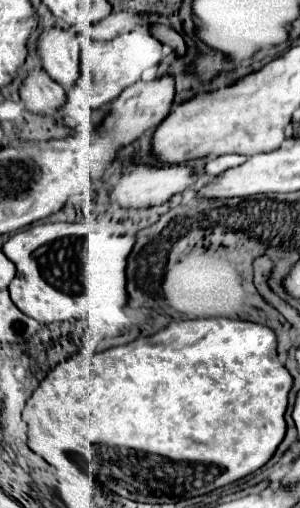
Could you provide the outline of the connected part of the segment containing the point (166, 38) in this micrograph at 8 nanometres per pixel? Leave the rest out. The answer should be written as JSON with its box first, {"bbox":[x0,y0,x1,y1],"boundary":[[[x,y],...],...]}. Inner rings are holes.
{"bbox":[151,24,187,56],"boundary":[[[155,24],[155,26],[151,26],[151,34],[153,34],[161,44],[171,46],[179,56],[185,56],[185,54],[187,54],[187,44],[185,44],[185,40],[183,40],[173,28],[169,30],[169,26],[165,26],[165,24]]]}

